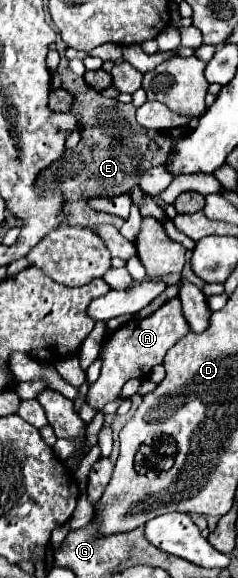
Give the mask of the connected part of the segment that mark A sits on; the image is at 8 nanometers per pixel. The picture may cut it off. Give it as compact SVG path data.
M171 298L169 302L165 302L165 306L155 310L151 316L147 316L147 318L131 318L127 324L123 324L113 334L109 334L107 340L103 342L103 346L101 346L101 352L99 352L99 358L103 360L101 376L89 388L89 402L91 402L91 406L93 408L104 406L101 411L105 414L115 413L122 402L126 400L123 398L115 400L117 394L121 392L123 384L127 380L131 380L131 378L147 378L149 372L153 370L153 366L163 362L165 352L179 338L183 338L187 332L189 332L189 324L187 324L187 320L183 316L181 300L179 298Z

